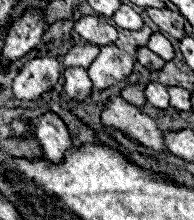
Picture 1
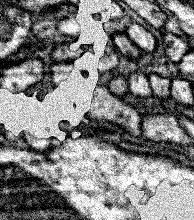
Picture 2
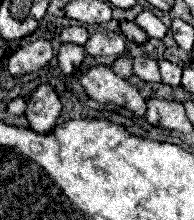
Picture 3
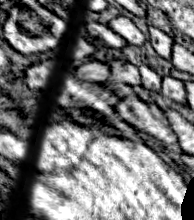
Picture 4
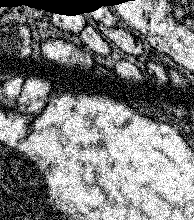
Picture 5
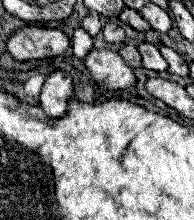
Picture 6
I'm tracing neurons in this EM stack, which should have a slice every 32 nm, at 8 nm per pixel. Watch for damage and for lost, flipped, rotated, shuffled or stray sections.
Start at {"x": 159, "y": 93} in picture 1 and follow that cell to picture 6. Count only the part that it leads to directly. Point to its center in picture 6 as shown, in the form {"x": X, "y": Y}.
{"x": 152, "y": 59}

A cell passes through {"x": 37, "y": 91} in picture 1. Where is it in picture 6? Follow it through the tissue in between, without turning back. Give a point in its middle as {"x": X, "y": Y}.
{"x": 36, "y": 43}

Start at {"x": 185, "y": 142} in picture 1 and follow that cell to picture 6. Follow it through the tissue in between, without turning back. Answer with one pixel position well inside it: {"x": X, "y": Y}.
{"x": 175, "y": 96}

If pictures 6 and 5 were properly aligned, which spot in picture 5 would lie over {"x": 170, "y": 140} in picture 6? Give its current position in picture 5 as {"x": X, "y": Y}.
{"x": 154, "y": 137}

